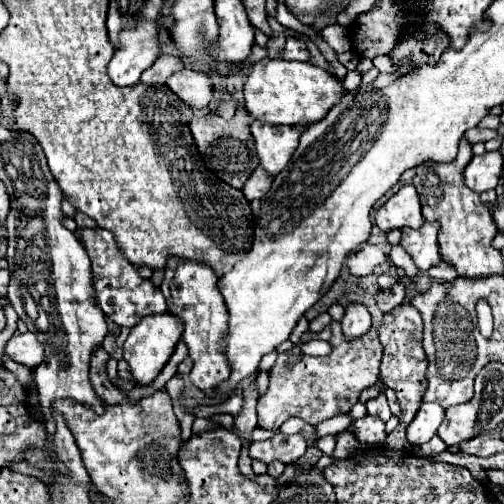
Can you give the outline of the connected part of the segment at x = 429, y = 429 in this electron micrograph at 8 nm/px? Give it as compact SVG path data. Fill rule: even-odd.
M422 402L422 406L418 408L414 420L406 428L406 440L412 446L420 446L420 444L428 442L436 434L442 420L444 420L444 408L440 404Z

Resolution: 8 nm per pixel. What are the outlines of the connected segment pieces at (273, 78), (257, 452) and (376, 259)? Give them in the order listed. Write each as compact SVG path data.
M264 58L252 64L246 88L244 88L244 104L250 116L282 126L306 126L326 118L326 112L334 104L338 104L340 96L346 90L340 80L336 80L330 72L310 62L288 62L288 60L270 60Z
M276 434L272 440L264 440L264 442L252 442L248 446L248 454L252 460L262 460L266 464L270 464L272 460L280 460L284 464L292 464L296 462L304 452L306 452L306 440L300 434L294 436L284 436L284 434Z
M360 246L358 252L352 252L346 260L346 266L350 270L350 274L354 276L366 276L374 270L374 266L386 262L386 256L382 254L382 250L378 246Z

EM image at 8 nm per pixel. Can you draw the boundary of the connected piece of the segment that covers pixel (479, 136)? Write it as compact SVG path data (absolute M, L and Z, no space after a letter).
M472 128L466 132L466 140L470 144L476 144L476 142L486 142L490 138L496 138L498 134L494 130L480 130L480 128Z

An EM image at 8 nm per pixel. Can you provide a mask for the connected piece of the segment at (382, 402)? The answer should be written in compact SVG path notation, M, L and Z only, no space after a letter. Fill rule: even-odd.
M380 394L378 398L366 402L366 408L368 408L368 414L370 414L370 416L376 416L376 418L380 418L380 420L384 420L384 422L388 422L390 416L392 416L392 412L390 412L390 408L388 408L388 402L386 402L386 396L384 396L384 394Z

